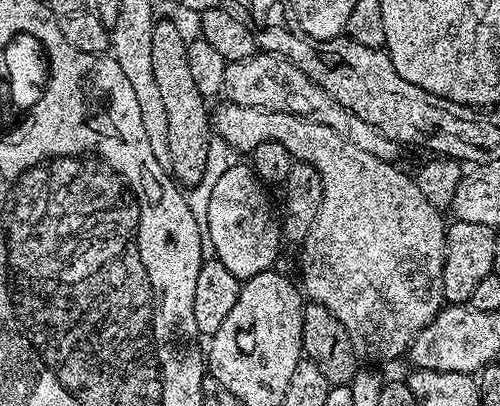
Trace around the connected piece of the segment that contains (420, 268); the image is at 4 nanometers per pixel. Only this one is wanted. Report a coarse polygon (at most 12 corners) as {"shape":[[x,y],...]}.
{"shape":[[228,101],[234,152],[319,173],[304,294],[366,360],[445,303],[446,220],[412,174],[327,125]]}

